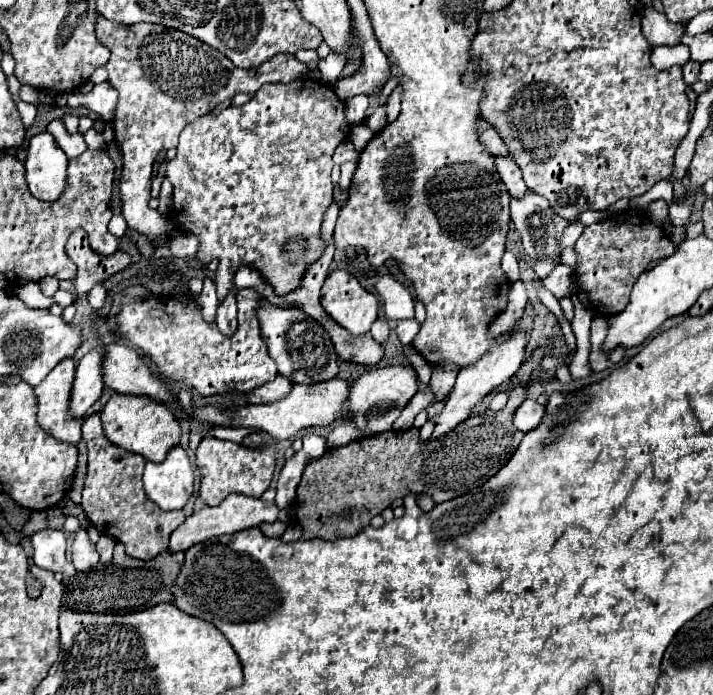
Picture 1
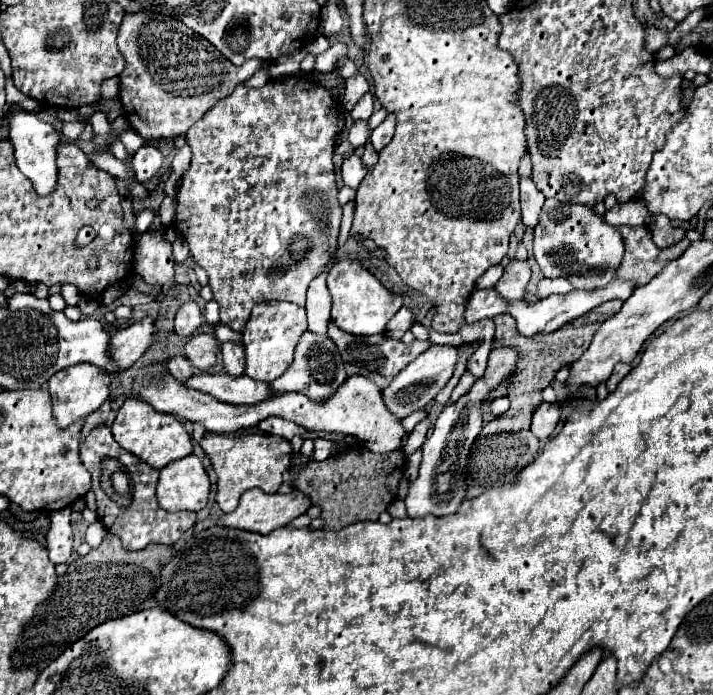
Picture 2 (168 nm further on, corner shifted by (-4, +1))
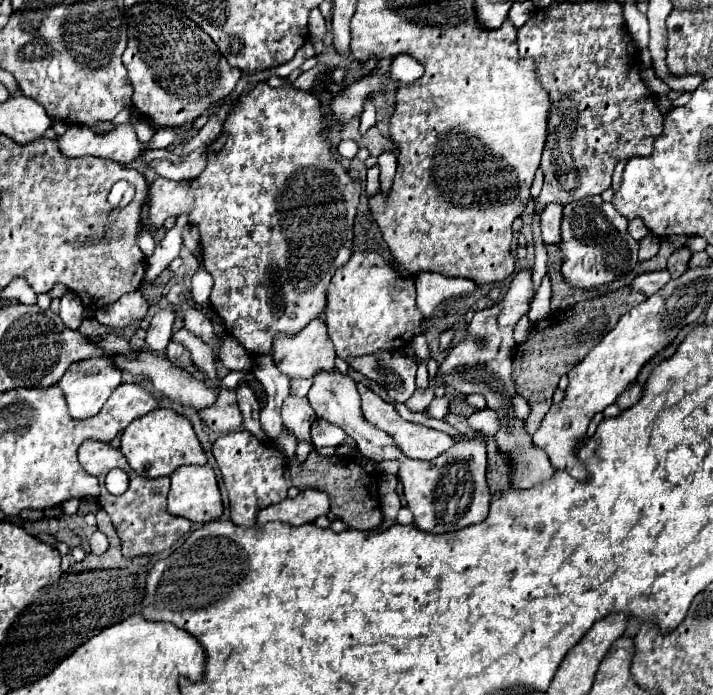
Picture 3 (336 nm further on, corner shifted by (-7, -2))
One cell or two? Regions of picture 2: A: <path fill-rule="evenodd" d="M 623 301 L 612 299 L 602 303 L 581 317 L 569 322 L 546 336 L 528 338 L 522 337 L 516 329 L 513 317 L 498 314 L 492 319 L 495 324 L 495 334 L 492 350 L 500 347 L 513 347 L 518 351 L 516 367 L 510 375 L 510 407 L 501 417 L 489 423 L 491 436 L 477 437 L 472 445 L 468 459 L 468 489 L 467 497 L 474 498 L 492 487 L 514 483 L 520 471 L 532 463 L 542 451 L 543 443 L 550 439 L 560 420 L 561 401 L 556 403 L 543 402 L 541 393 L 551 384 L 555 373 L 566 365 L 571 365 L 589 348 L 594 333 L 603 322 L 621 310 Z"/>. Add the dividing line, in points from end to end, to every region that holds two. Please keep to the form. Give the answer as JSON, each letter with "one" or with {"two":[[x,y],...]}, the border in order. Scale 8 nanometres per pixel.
{"A":{"two":[[544,402],[532,413],[530,422],[530,430],[543,442]]}}

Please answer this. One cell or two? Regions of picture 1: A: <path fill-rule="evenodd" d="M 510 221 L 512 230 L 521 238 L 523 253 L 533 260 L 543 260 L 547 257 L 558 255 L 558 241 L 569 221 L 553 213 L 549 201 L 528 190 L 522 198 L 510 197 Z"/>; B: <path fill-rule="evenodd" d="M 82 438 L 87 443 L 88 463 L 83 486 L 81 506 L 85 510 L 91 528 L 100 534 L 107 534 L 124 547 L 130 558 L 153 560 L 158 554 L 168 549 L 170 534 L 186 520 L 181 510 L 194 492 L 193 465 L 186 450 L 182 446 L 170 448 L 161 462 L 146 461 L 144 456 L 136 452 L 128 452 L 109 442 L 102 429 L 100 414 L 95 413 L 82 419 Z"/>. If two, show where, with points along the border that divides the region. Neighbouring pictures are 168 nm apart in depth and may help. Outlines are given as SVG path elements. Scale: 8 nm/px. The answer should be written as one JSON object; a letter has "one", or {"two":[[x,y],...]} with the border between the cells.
{"A":"one","B":{"two":[[145,460],[141,474],[144,493],[162,509],[180,509]]}}

